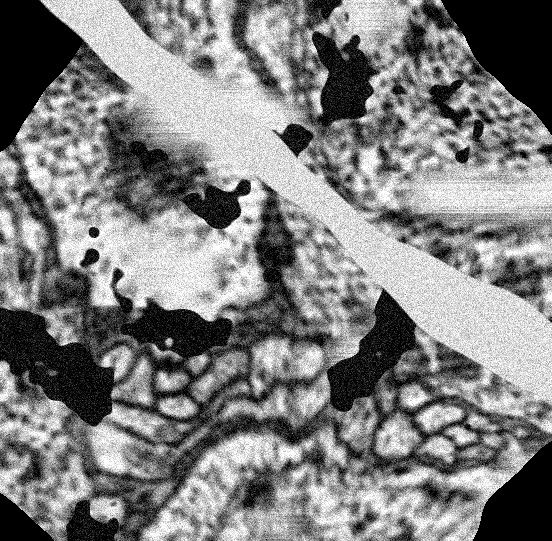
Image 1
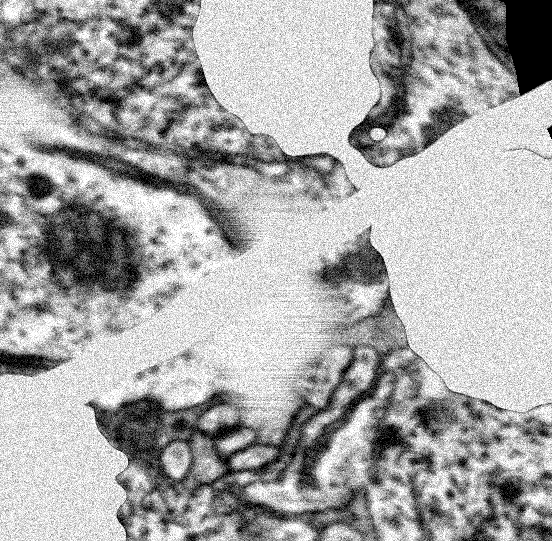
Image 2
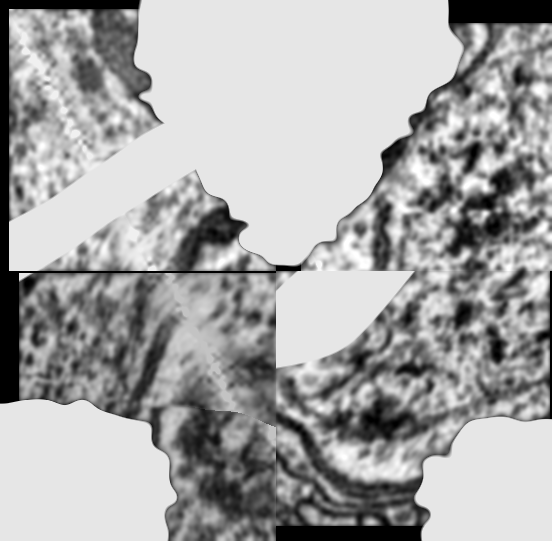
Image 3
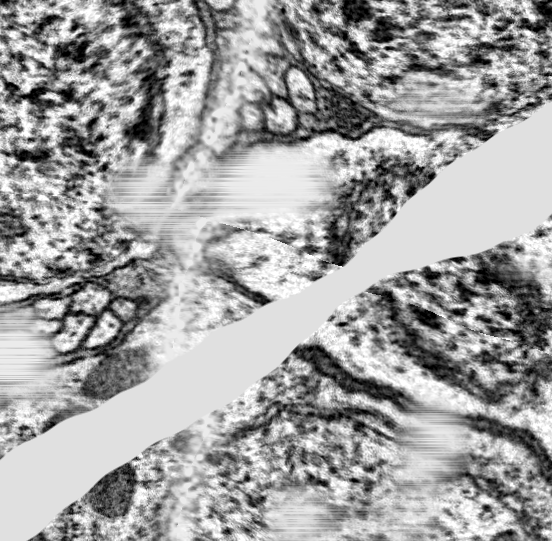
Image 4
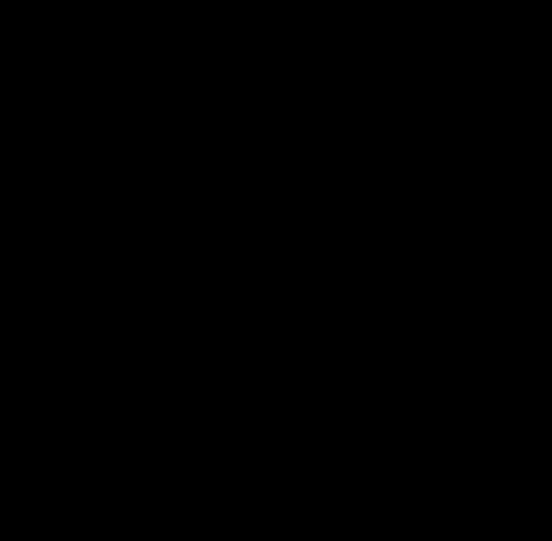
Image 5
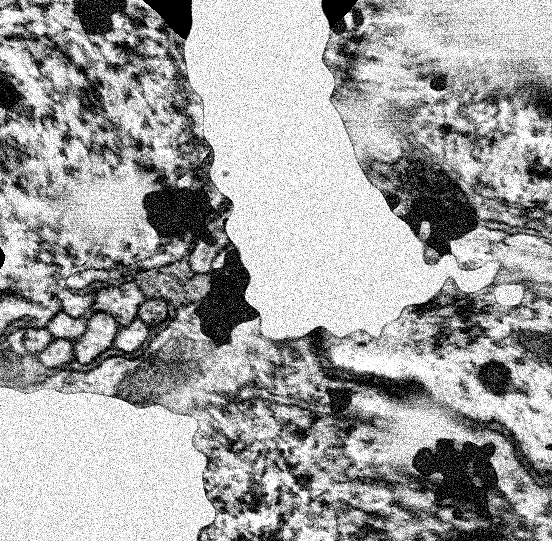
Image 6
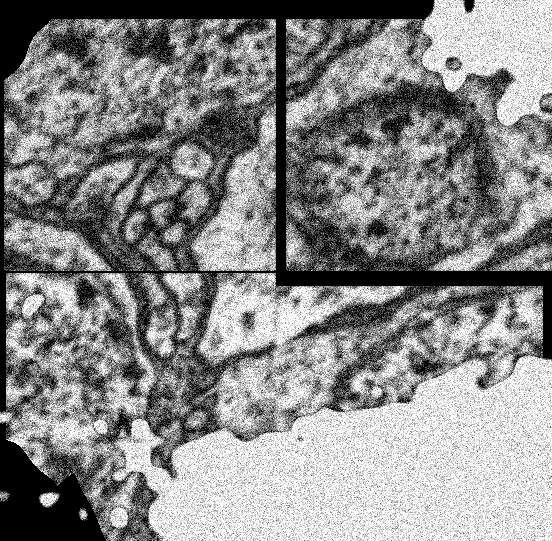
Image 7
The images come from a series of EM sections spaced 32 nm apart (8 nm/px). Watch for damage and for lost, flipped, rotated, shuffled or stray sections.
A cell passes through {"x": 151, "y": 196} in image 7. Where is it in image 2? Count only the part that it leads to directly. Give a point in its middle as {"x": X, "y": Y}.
{"x": 204, "y": 469}

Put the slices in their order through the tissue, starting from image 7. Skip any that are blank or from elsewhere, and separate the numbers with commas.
7, 4, 3, 1, 2, 6

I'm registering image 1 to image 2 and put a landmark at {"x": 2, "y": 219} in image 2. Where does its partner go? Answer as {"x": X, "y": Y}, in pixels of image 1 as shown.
{"x": 125, "y": 92}

